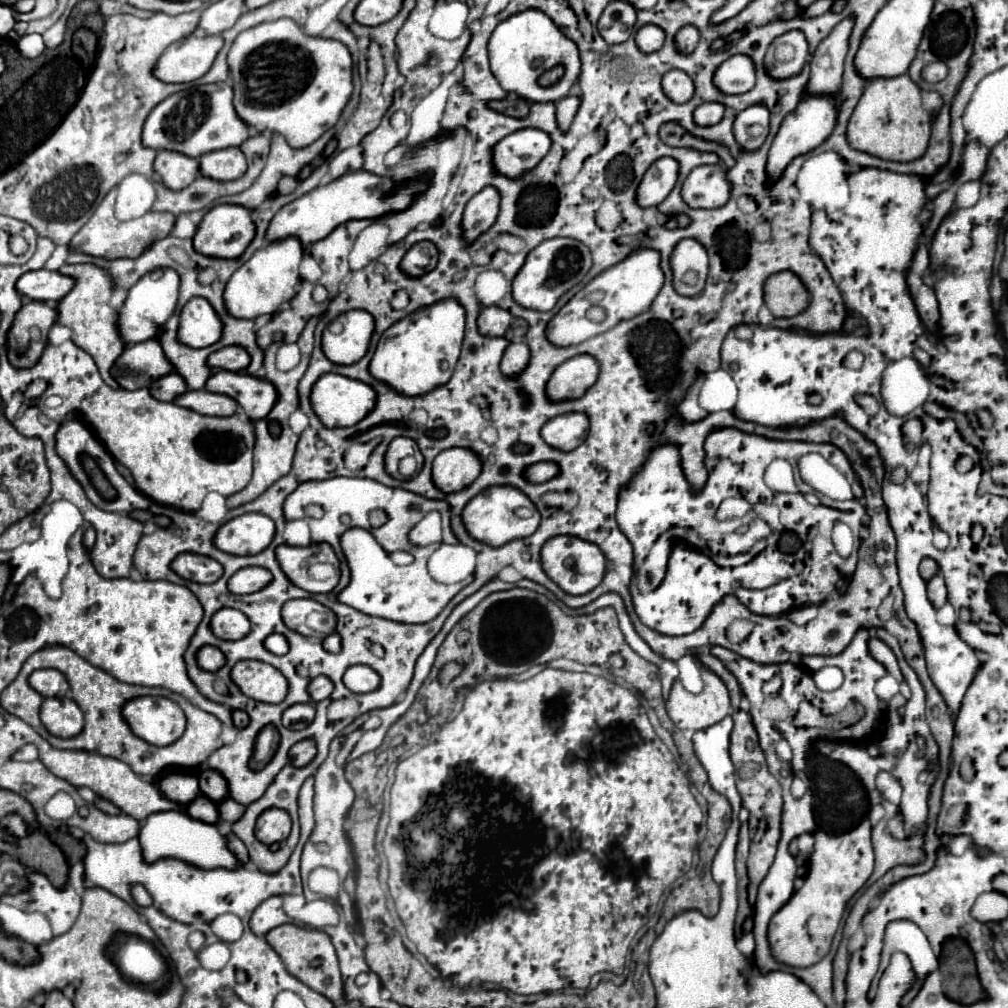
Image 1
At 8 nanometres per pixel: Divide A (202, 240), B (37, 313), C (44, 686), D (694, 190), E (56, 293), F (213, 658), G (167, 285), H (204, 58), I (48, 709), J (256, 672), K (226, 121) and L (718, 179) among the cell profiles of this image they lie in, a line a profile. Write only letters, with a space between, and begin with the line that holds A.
A
B
C
D L
E
F
G
H
I
J
K

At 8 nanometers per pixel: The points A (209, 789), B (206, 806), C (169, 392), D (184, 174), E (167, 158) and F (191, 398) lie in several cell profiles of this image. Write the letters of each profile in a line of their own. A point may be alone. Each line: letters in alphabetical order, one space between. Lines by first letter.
A
B
C
D E
F

